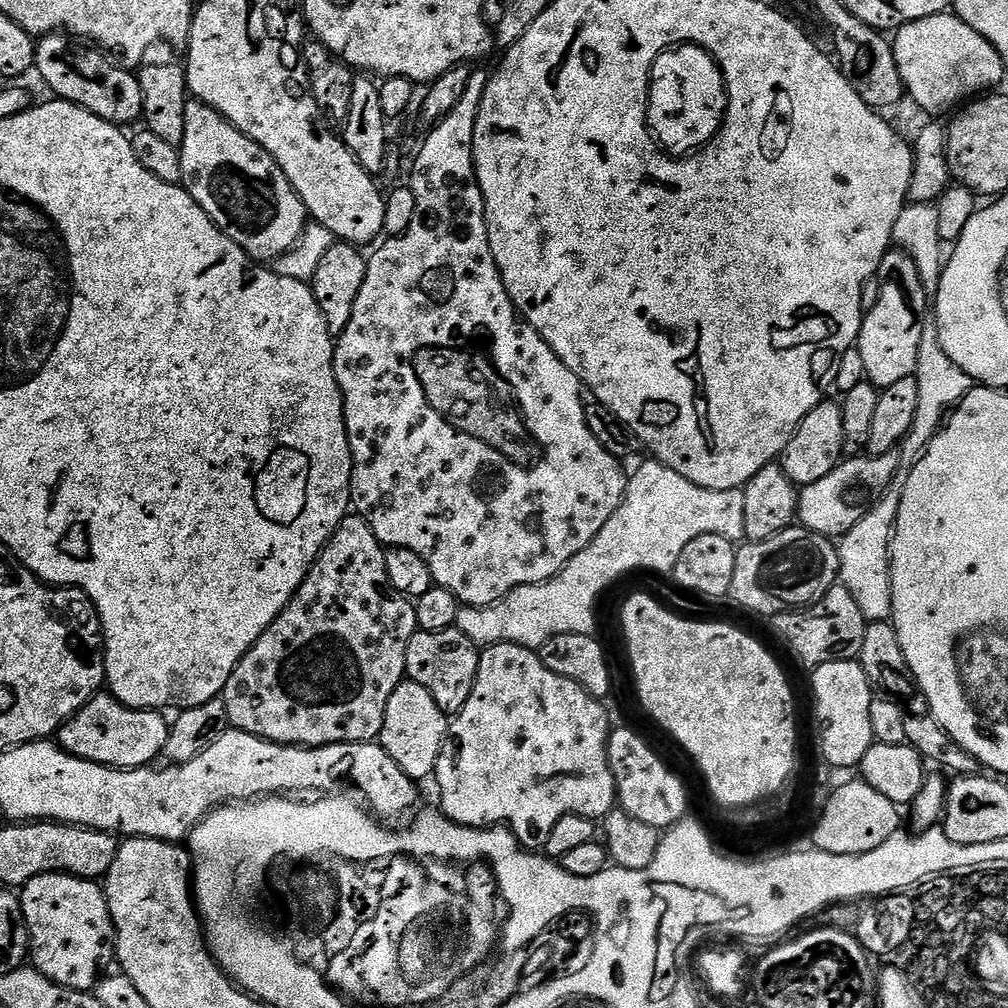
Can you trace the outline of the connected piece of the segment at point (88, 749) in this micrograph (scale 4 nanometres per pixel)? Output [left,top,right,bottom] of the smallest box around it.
[58,694,170,768]

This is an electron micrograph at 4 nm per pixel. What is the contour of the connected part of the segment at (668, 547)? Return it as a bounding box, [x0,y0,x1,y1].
[456,458,746,650]

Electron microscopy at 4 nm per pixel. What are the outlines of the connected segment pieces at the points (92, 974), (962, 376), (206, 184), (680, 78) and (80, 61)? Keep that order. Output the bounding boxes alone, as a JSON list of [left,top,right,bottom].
[[19,872,116,992],[838,314,974,622],[179,98,310,262],[648,48,727,158],[34,34,144,126]]

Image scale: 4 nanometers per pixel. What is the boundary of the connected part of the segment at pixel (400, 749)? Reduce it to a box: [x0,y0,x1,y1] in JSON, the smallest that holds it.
[378,678,449,782]

